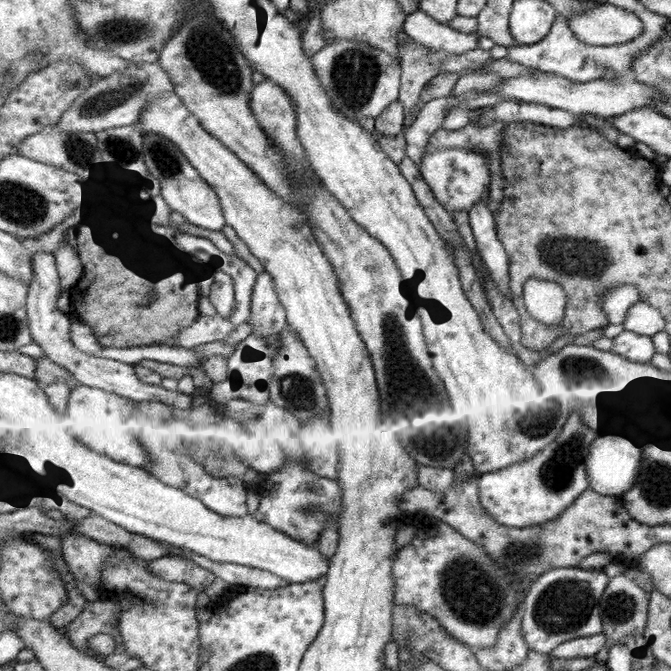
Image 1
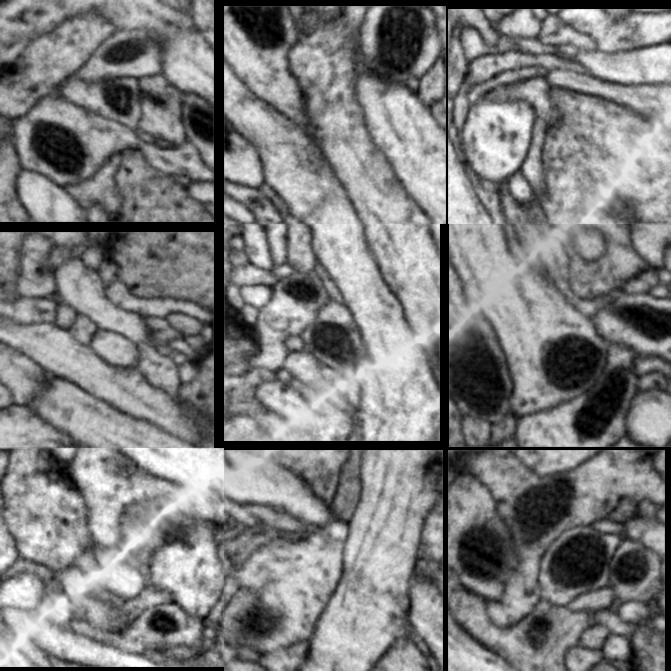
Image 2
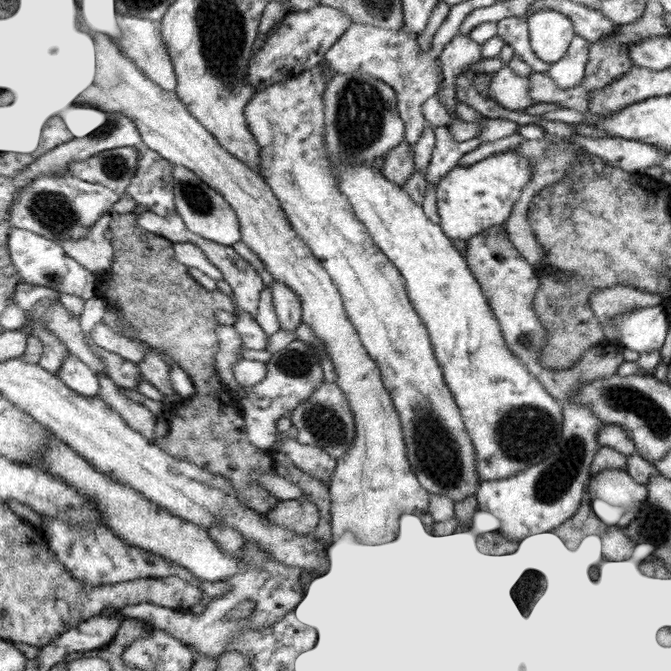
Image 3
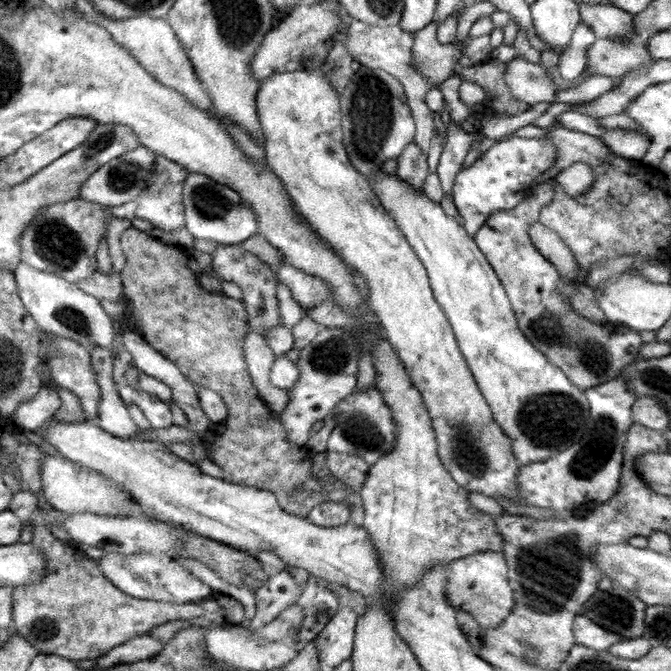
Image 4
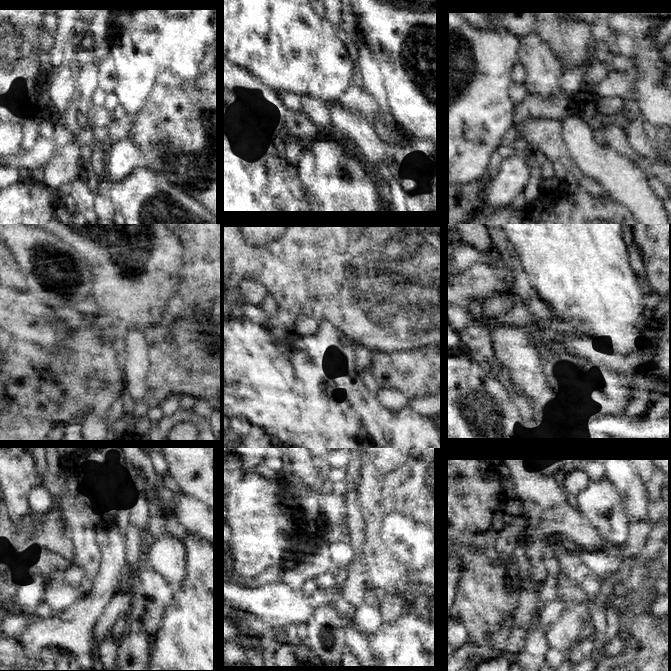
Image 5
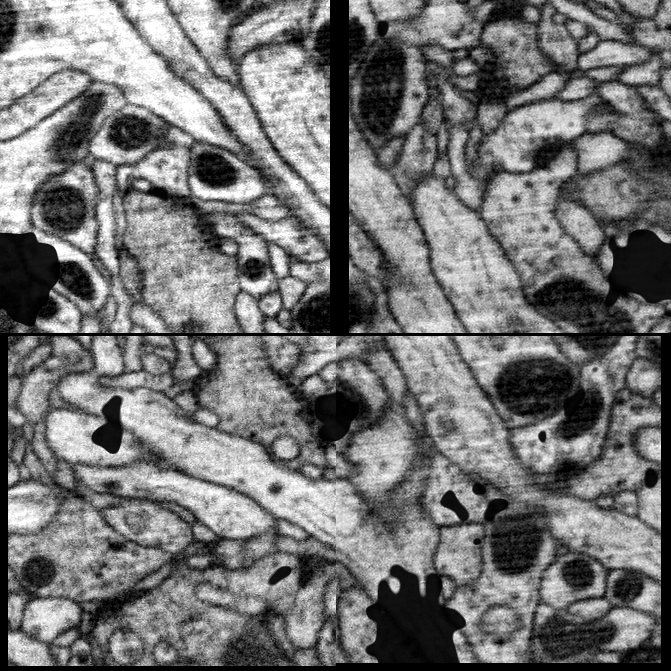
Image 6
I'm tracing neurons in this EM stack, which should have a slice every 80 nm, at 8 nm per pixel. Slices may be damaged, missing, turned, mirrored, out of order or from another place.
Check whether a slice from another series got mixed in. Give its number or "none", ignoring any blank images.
5

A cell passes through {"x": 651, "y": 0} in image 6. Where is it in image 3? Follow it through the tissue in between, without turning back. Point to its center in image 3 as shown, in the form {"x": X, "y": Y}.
{"x": 592, "y": 26}

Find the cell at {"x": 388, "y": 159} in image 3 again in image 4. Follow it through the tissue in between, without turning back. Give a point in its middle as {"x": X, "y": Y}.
{"x": 412, "y": 166}

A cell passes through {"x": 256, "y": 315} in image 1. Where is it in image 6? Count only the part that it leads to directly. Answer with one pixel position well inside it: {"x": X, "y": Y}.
{"x": 304, "y": 246}

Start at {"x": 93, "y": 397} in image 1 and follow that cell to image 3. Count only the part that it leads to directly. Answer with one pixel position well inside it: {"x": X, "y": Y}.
{"x": 76, "y": 374}

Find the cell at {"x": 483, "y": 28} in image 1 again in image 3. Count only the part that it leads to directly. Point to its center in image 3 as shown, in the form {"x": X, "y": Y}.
{"x": 512, "y": 31}

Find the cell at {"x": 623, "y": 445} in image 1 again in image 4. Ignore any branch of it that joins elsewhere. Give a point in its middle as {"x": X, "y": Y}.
{"x": 666, "y": 475}

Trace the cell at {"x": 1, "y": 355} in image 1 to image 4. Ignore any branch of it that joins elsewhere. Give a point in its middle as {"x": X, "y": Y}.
{"x": 30, "y": 417}

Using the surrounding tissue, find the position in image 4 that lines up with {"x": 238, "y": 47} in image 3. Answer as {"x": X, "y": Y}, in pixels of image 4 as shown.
{"x": 256, "y": 34}

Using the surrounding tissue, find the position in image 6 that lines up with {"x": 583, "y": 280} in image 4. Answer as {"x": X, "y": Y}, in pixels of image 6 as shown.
{"x": 602, "y": 249}

